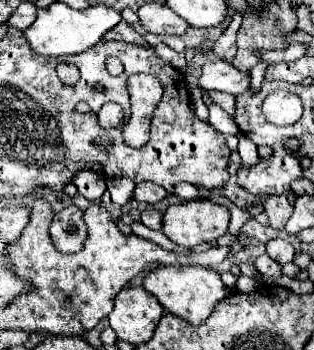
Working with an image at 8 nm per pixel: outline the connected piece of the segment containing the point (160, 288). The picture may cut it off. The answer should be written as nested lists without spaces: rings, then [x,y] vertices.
[[[158,266],[158,268],[150,270],[148,276],[144,278],[144,288],[160,302],[160,306],[164,310],[168,310],[170,314],[174,314],[194,326],[204,322],[212,314],[212,308],[230,294],[230,290],[222,282],[220,274],[212,268],[202,268],[202,266],[182,266],[182,268]]]

